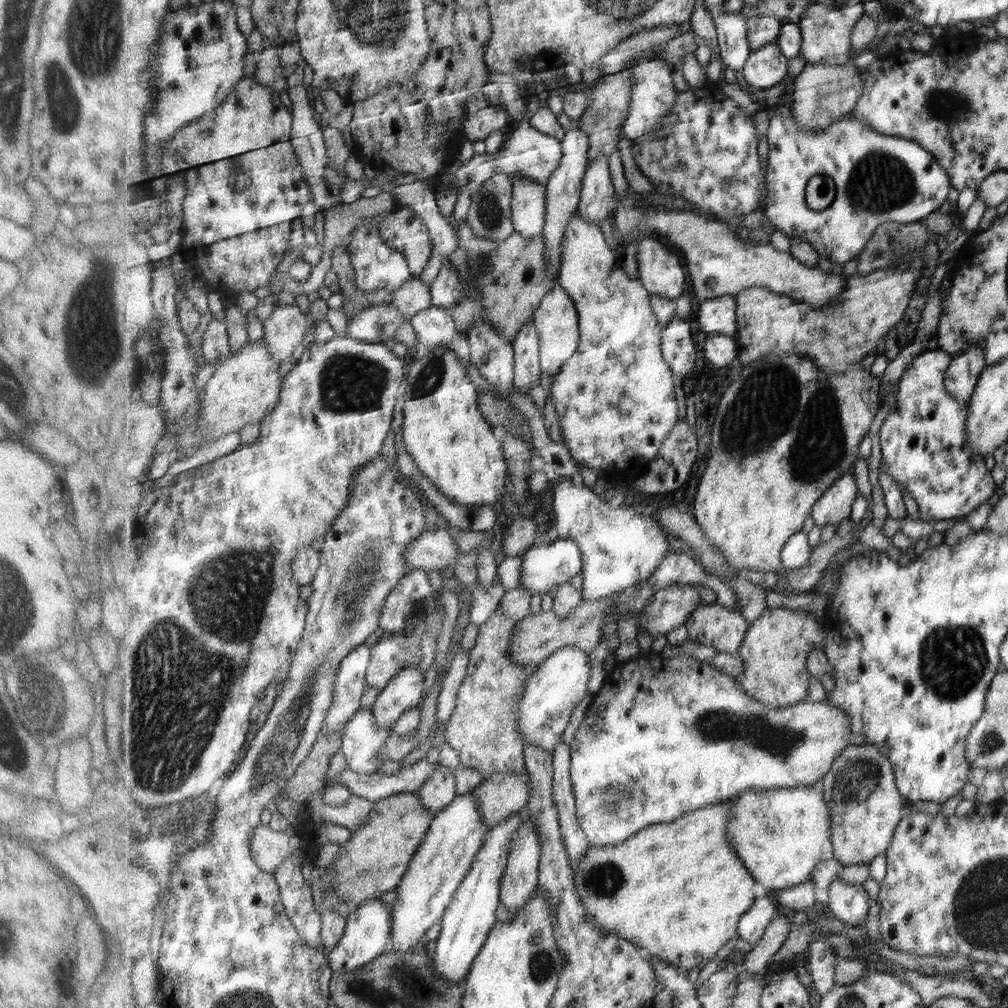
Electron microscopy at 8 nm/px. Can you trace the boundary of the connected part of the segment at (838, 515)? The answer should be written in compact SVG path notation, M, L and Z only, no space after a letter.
M847 472L819 499L811 512L811 518L816 526L839 526L849 519L853 502L859 498L857 477L853 472Z

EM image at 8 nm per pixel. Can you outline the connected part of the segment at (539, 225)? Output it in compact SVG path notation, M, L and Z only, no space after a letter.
M515 177L512 184L514 187L512 218L515 230L525 239L535 238L544 230L549 192L546 185L527 177Z

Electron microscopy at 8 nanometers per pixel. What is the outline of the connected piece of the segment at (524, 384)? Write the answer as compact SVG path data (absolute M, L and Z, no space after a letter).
M535 324L523 326L512 343L515 361L514 386L521 394L529 395L533 386L540 382L539 376L542 372L539 331Z

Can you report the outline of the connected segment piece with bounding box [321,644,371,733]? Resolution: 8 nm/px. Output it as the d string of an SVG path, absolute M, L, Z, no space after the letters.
M362 644L343 660L335 682L333 706L321 733L344 727L359 712L368 689L366 677L371 662L371 648Z

